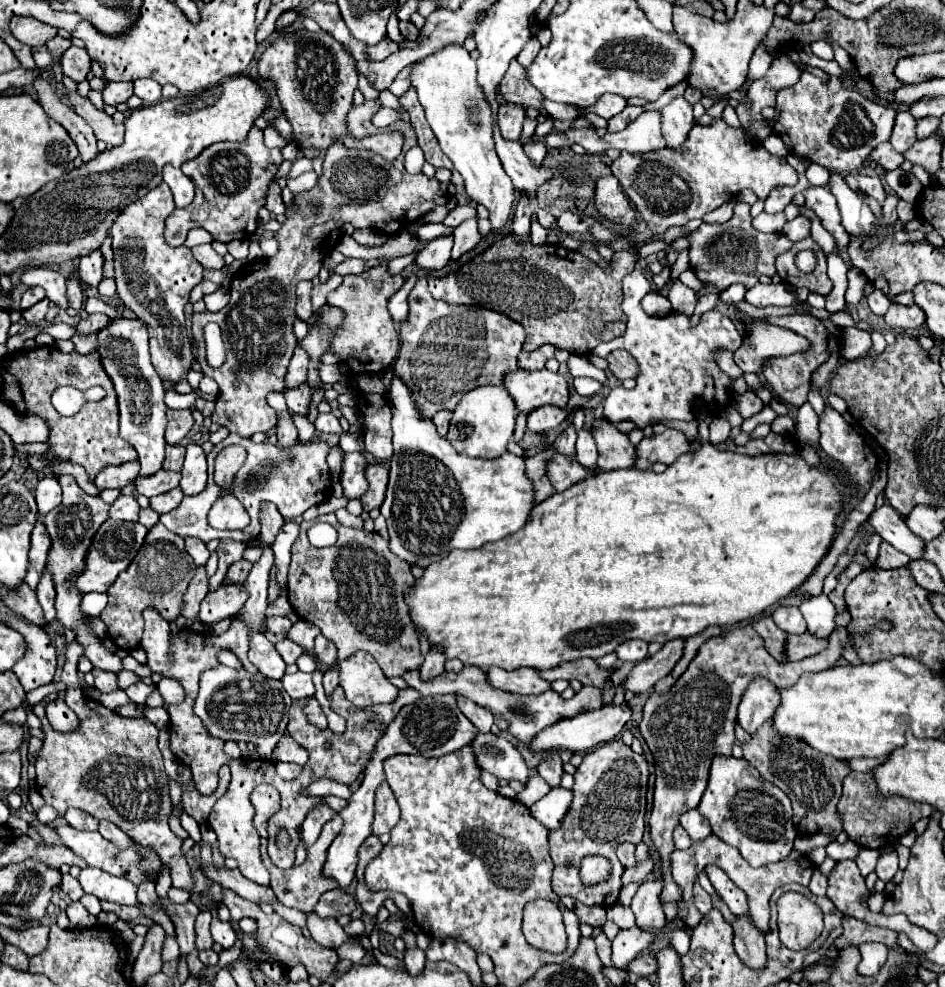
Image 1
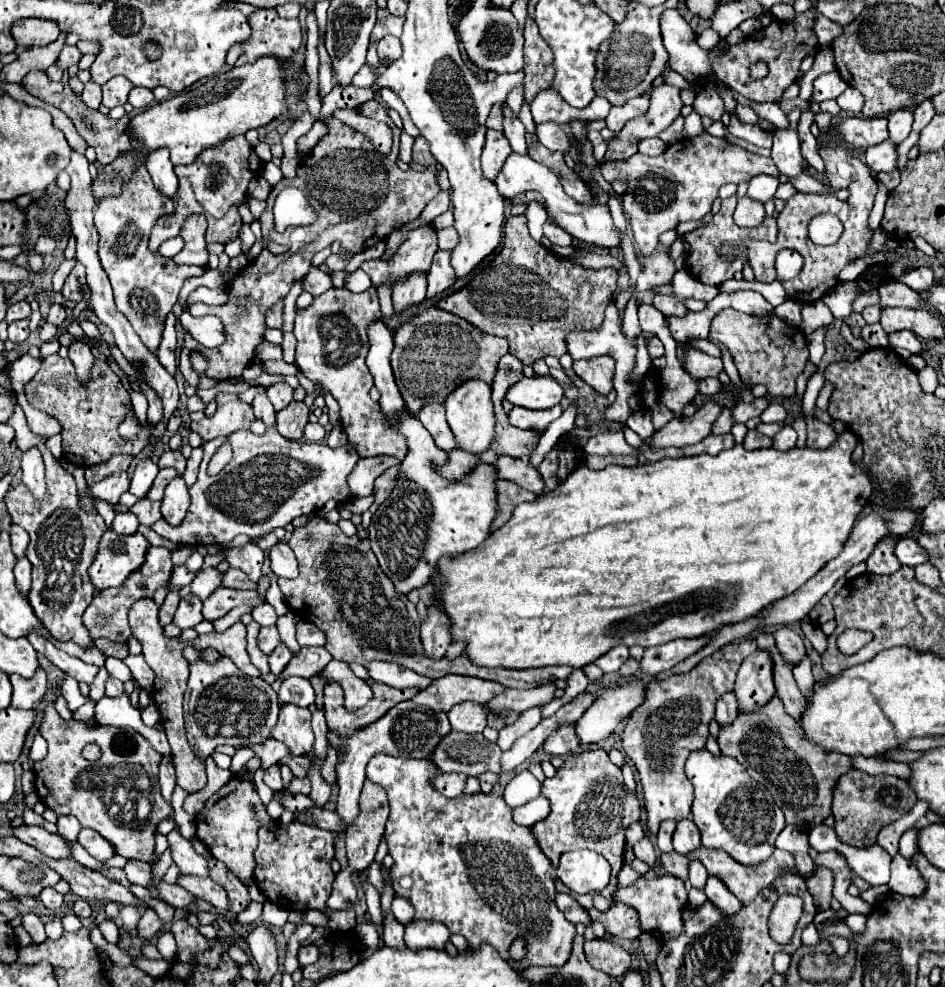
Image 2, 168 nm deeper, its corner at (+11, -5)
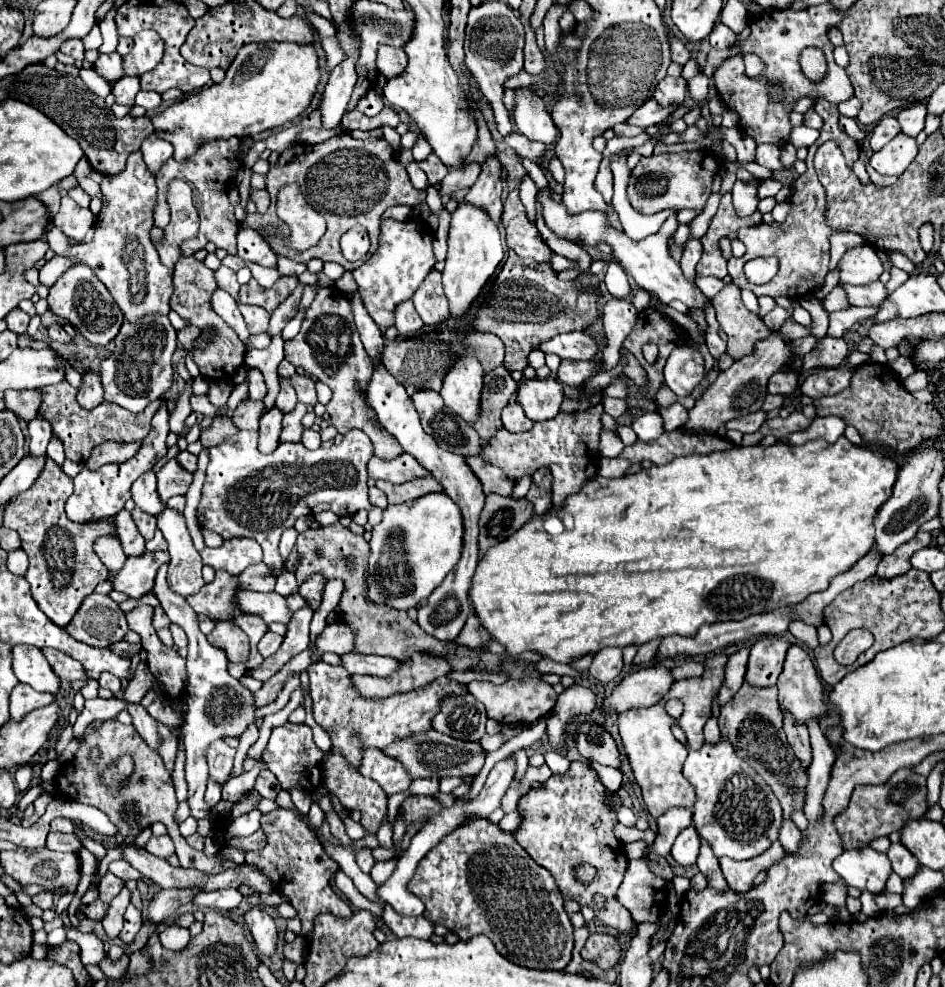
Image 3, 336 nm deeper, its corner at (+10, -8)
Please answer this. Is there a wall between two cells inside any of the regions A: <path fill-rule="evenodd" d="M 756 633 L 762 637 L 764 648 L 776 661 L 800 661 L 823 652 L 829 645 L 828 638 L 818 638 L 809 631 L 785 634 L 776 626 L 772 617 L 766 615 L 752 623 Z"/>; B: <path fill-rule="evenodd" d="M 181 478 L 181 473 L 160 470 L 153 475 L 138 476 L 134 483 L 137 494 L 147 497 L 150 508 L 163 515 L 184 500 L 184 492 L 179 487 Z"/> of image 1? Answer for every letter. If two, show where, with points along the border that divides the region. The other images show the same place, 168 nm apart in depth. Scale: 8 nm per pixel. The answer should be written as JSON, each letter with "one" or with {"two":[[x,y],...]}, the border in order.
{"A":{"two":[[785,634],[783,646],[785,661]]},"B":{"two":[[178,487],[176,486],[161,494],[156,494],[149,499]]}}

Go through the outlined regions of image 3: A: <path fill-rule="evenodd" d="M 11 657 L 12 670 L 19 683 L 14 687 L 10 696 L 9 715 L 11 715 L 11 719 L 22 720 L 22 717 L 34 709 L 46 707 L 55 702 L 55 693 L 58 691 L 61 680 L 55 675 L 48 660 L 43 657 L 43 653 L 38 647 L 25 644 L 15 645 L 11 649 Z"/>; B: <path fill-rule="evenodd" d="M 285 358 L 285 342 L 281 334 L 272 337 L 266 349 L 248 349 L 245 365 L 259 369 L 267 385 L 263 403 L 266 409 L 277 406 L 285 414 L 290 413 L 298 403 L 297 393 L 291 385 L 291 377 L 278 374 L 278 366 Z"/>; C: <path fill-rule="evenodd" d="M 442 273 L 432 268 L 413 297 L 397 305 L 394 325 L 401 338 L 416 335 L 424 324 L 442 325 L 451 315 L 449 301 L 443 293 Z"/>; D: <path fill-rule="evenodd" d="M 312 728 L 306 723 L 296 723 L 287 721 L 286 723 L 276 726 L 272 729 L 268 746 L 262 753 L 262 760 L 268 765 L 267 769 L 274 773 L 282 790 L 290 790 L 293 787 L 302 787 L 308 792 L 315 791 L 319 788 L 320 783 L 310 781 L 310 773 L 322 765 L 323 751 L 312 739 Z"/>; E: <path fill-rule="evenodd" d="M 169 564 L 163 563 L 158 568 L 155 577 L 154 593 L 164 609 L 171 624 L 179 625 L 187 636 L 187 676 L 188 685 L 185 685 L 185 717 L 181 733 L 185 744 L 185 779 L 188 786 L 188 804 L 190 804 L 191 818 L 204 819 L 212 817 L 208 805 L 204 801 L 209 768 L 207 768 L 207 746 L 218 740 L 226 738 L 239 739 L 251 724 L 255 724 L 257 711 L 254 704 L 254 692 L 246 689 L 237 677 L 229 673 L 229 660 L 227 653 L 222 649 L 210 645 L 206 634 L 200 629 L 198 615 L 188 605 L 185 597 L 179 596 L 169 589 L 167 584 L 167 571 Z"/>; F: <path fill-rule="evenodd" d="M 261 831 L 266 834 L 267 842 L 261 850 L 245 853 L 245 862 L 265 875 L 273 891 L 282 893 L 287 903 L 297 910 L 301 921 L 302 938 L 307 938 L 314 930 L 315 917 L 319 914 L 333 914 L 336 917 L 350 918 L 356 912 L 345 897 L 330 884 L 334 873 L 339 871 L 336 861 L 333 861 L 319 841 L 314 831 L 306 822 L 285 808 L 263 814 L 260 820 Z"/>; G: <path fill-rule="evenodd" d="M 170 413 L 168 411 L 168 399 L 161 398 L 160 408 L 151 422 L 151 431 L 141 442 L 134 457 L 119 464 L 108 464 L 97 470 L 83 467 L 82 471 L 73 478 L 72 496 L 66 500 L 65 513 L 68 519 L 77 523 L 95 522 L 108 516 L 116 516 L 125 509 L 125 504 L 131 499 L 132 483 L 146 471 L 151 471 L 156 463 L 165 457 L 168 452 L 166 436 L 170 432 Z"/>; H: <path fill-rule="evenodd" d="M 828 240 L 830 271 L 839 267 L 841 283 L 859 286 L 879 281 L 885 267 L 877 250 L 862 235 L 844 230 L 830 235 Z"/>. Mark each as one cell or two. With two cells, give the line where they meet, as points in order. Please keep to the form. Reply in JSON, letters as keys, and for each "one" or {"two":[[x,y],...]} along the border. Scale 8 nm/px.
{"A":{"two":[[19,682],[29,684],[35,690],[49,691],[54,694]]},"B":{"two":[[281,376],[279,378],[280,388],[275,397],[275,405]]},"C":{"two":[[412,298],[413,307],[425,323]]},"D":"one","E":"one","F":"one","G":"one","H":{"two":[[867,244],[849,249],[838,261],[838,266]]}}

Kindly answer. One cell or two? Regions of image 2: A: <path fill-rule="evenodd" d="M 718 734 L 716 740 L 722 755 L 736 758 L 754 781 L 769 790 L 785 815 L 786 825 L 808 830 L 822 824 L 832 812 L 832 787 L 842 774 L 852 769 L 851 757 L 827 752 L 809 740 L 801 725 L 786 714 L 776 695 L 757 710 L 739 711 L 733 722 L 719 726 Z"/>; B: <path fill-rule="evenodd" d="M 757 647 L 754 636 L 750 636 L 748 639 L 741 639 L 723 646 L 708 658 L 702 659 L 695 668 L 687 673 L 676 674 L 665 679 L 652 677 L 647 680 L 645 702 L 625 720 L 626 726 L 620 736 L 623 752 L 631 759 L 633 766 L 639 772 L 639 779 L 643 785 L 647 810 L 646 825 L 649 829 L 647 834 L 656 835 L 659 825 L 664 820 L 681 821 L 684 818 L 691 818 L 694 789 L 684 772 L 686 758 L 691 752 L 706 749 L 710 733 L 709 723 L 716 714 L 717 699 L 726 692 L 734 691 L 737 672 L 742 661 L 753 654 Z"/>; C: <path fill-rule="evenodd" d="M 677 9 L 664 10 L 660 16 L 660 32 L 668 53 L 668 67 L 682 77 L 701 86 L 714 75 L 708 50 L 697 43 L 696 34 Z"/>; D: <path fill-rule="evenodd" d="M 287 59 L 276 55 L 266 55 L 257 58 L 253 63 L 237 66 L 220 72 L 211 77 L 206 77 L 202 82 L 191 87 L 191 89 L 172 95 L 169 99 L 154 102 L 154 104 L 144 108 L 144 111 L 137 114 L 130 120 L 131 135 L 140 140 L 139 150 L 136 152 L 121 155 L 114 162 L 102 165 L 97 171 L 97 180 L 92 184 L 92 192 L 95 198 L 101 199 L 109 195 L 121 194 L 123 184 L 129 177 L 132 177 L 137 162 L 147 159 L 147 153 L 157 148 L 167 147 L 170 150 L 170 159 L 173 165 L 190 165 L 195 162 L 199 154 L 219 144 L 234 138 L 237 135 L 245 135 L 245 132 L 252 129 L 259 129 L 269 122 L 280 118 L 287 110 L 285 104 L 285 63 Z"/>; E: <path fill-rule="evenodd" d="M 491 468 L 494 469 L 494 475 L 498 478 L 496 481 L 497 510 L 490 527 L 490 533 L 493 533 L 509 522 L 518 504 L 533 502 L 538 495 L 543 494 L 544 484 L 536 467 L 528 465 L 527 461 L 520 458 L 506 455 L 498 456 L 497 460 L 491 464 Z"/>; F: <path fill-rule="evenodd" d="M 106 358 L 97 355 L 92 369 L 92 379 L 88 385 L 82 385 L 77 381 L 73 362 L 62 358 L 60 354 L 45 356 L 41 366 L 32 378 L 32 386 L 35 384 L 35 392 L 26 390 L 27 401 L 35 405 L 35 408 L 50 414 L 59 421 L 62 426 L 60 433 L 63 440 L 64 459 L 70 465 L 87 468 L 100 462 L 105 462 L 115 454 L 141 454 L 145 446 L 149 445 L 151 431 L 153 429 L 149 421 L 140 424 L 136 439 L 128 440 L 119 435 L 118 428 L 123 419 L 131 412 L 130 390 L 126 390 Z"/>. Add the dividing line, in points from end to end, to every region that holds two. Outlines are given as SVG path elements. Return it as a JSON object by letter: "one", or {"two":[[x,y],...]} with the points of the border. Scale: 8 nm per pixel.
{"A":"one","B":"one","C":"one","D":"one","E":{"two":[[498,479],[511,481],[537,495]]},"F":"one"}

